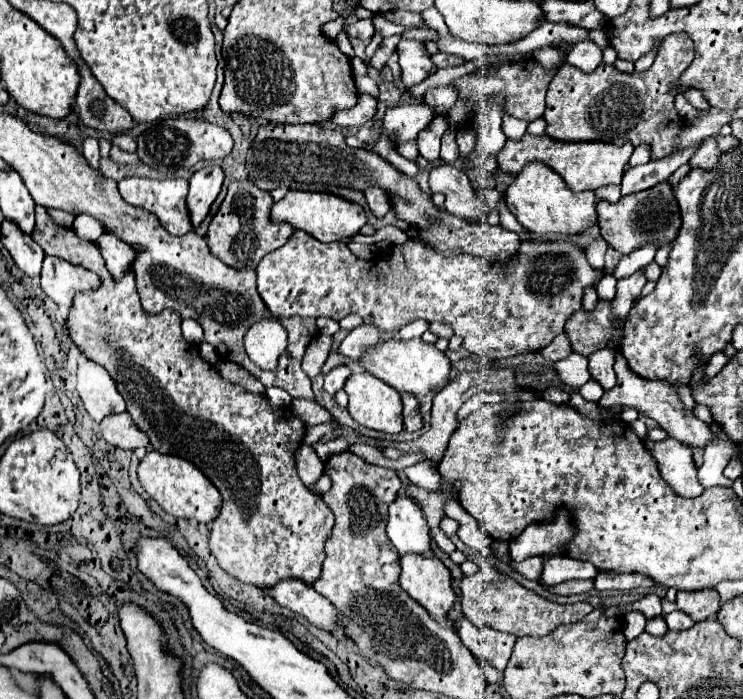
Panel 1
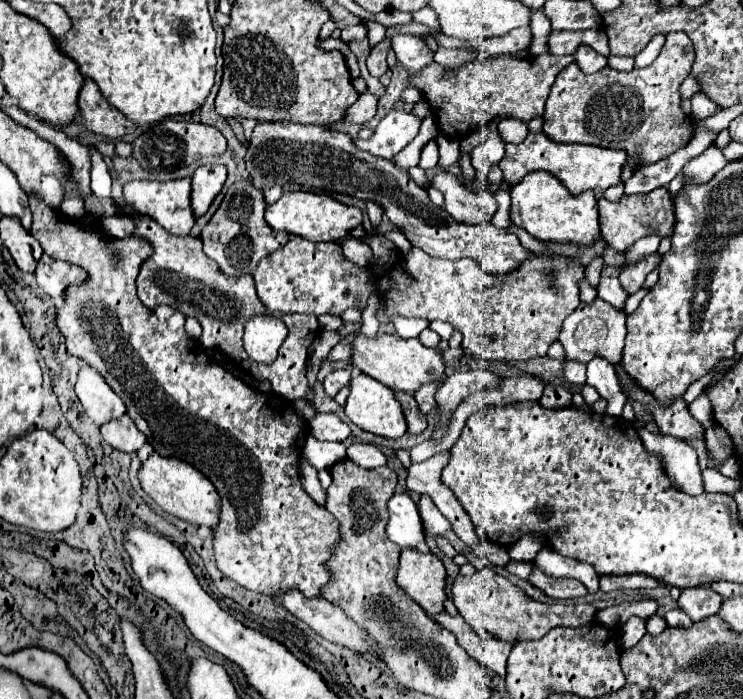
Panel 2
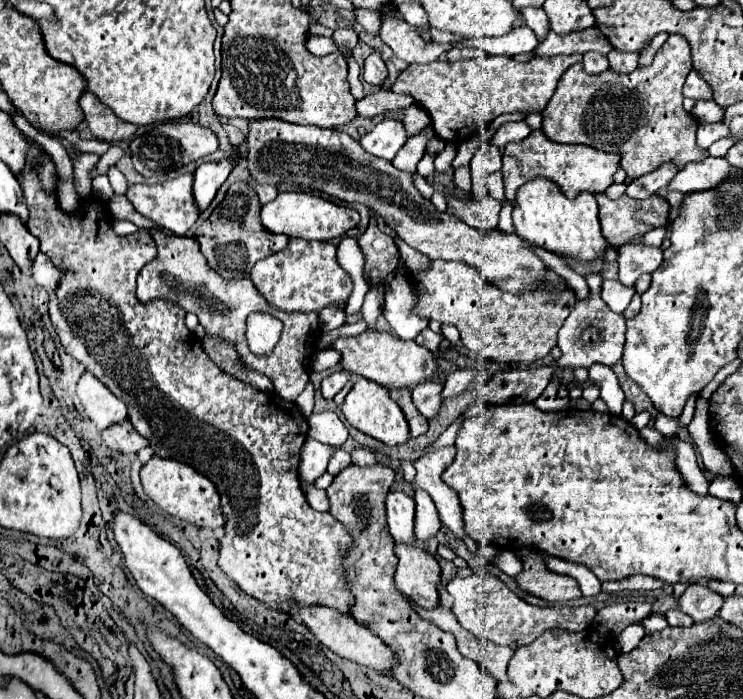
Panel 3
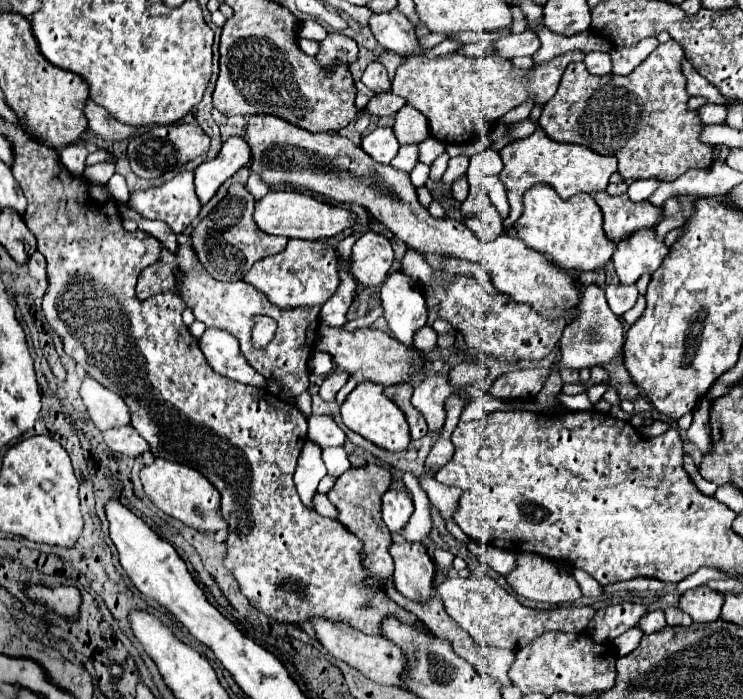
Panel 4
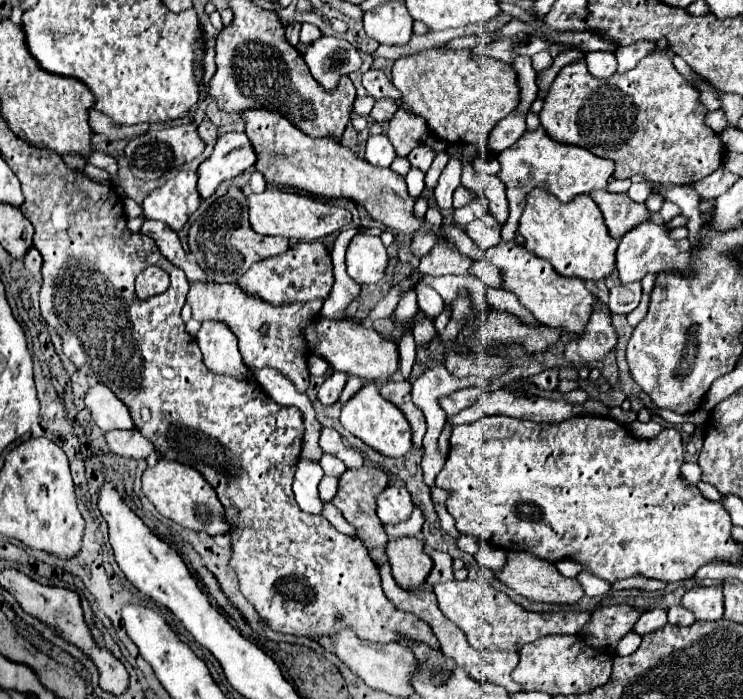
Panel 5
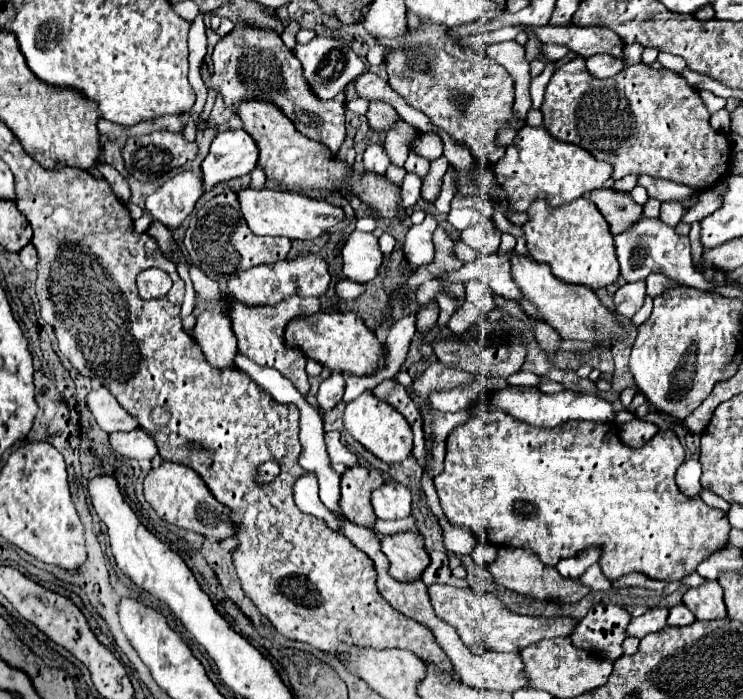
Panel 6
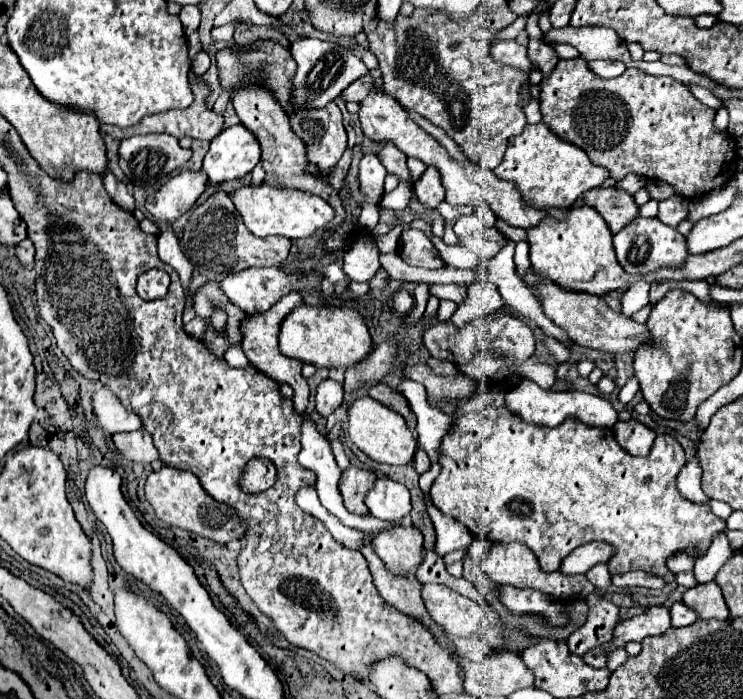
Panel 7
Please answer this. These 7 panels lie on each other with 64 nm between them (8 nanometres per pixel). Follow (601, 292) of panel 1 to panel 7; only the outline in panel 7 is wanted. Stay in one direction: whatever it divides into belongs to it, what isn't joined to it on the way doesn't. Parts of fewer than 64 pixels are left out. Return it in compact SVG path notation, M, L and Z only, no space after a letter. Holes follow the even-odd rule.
M636 282L632 284L624 296L622 296L622 312L626 316L632 316L634 312L642 310L646 304L648 304L648 288L644 282Z

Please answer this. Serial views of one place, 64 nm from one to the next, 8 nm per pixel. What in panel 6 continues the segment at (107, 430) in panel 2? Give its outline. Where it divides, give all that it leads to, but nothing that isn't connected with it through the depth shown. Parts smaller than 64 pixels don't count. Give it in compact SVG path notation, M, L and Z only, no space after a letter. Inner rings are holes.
M140 428L132 430L132 432L110 434L110 446L120 456L134 458L134 460L152 460L158 454L154 440Z

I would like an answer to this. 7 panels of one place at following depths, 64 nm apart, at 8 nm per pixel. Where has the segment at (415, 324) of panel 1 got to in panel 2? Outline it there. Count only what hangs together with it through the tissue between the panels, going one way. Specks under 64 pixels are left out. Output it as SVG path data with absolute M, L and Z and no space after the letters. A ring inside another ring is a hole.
M394 314L392 316L392 324L396 328L396 334L400 338L418 338L418 334L428 328L428 320L416 320L416 318L404 318L404 316L398 316Z

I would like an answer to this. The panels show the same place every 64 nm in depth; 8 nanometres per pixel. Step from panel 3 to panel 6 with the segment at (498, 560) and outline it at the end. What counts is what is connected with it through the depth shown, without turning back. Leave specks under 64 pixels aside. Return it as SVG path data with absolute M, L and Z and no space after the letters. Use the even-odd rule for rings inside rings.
M482 540L482 542L476 544L476 548L474 548L474 552L472 552L472 558L474 558L476 564L488 566L488 562L492 562L492 560L496 558L496 548L494 548L492 544L488 544L488 542Z

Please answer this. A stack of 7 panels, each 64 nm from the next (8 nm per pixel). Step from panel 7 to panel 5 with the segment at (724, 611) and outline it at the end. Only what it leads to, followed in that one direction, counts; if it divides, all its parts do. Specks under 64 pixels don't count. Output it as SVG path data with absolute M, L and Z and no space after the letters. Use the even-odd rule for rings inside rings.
M694 586L682 596L682 606L688 608L698 622L720 620L724 616L724 600L722 600L722 586Z

